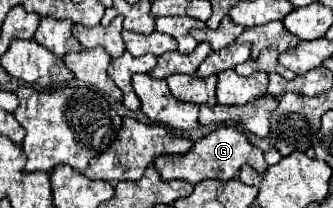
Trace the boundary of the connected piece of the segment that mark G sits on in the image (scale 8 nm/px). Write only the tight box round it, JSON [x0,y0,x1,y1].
[154,127,266,185]

